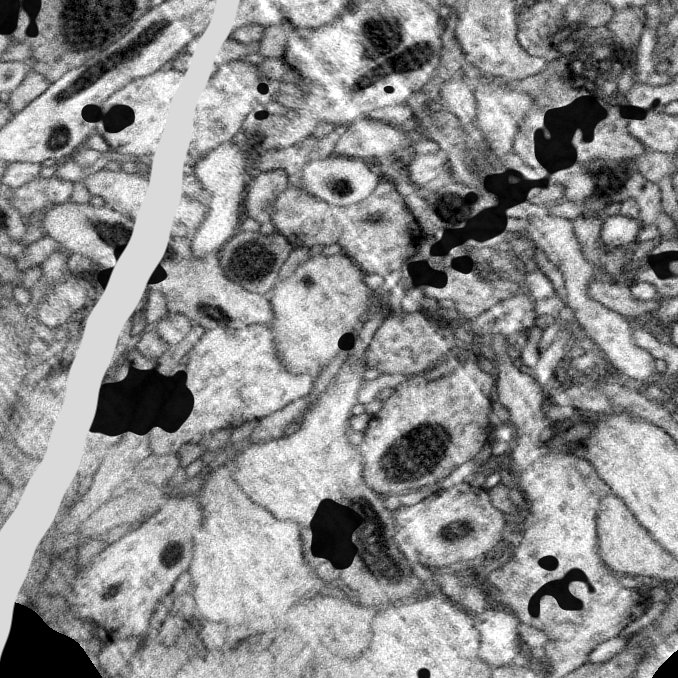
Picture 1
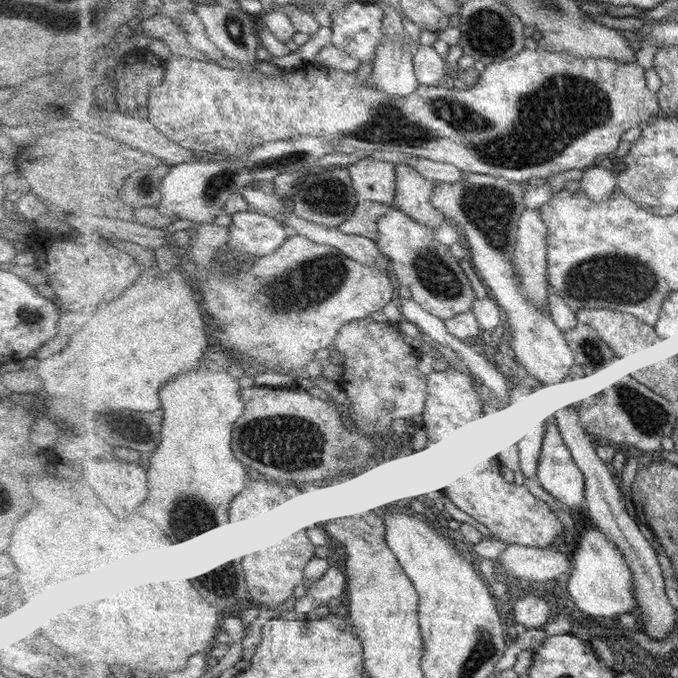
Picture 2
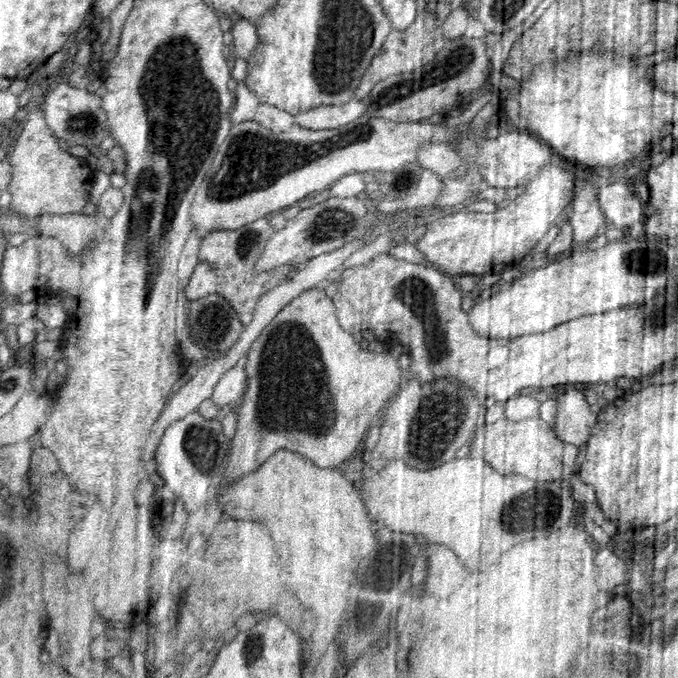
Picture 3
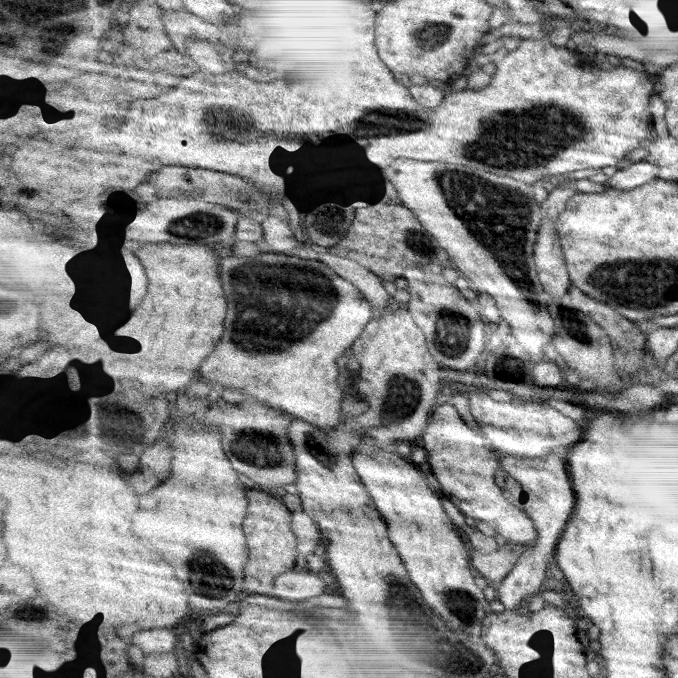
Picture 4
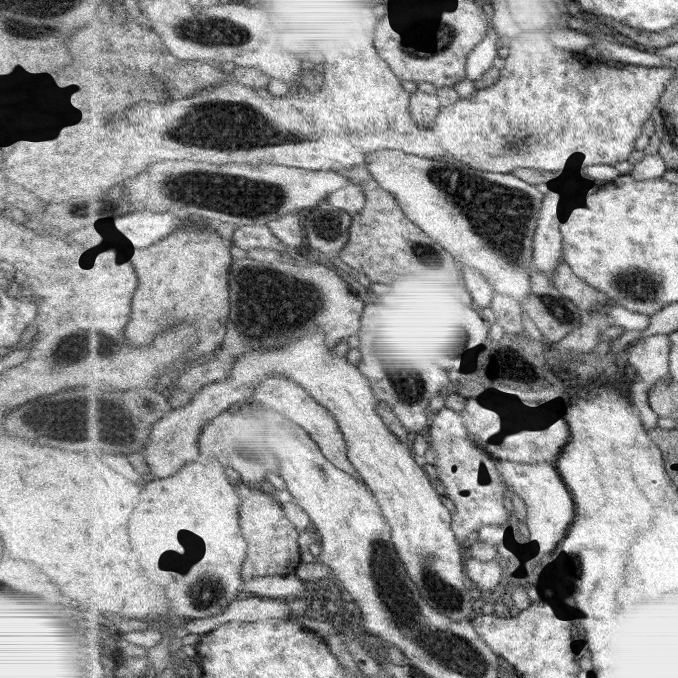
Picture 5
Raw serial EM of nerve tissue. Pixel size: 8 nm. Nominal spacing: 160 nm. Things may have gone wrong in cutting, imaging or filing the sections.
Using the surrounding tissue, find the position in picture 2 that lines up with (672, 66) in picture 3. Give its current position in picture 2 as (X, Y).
(677, 629)

